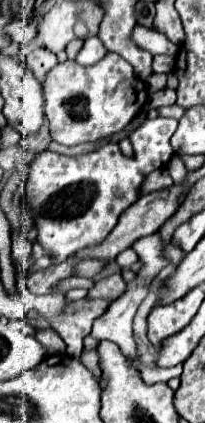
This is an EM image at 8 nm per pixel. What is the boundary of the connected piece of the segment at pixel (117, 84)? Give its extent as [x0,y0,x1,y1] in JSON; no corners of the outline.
[43,53,149,145]

